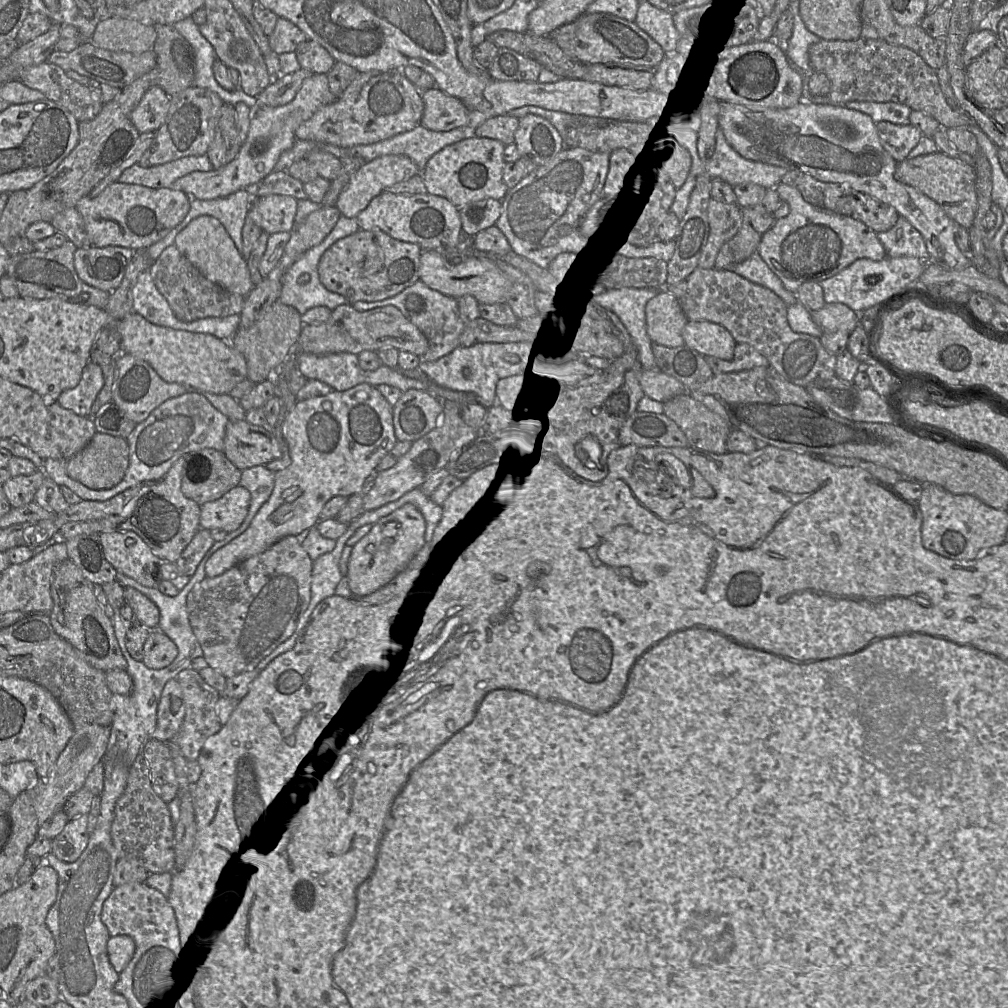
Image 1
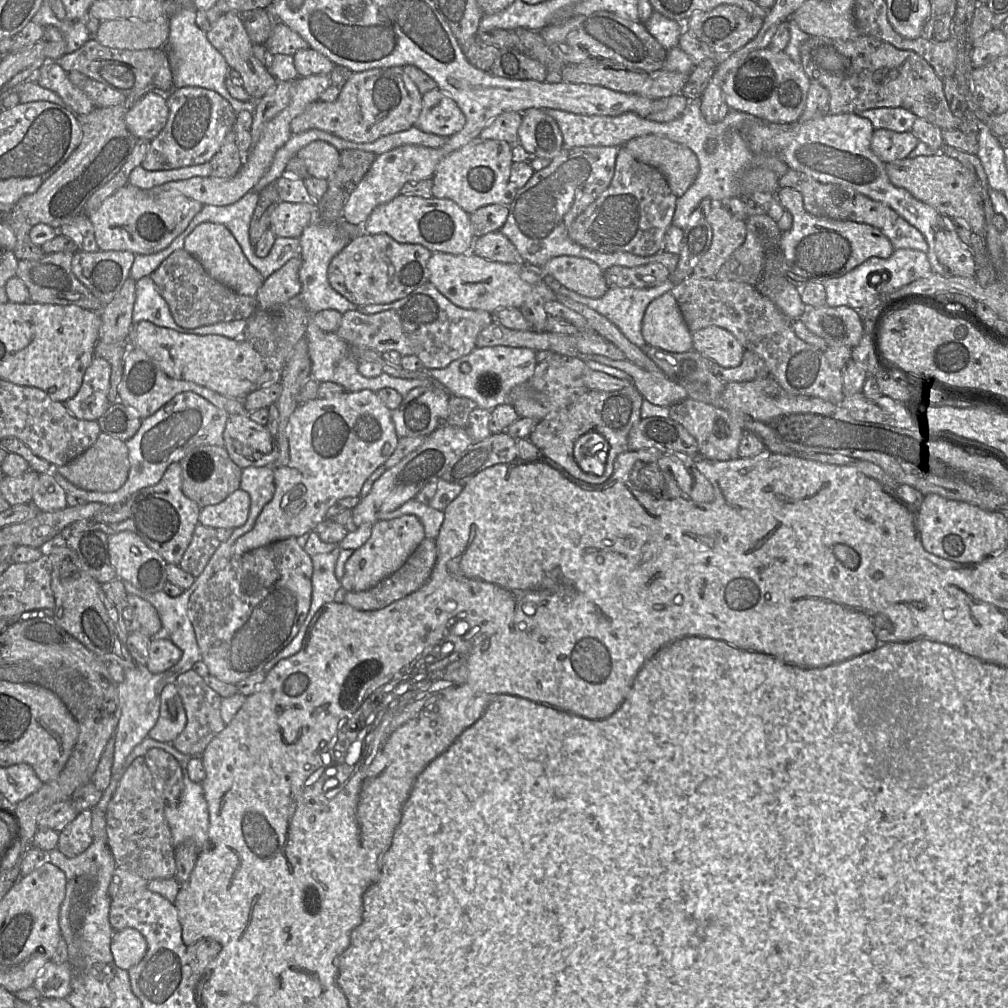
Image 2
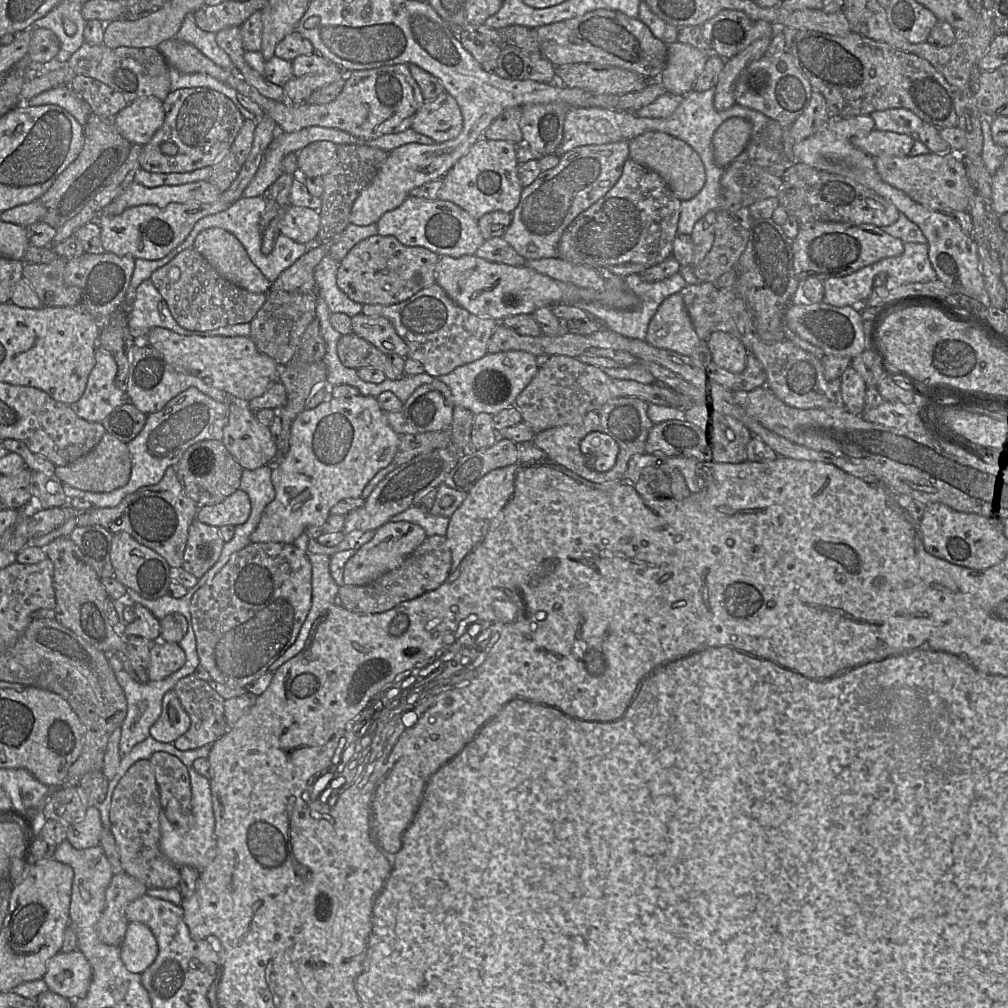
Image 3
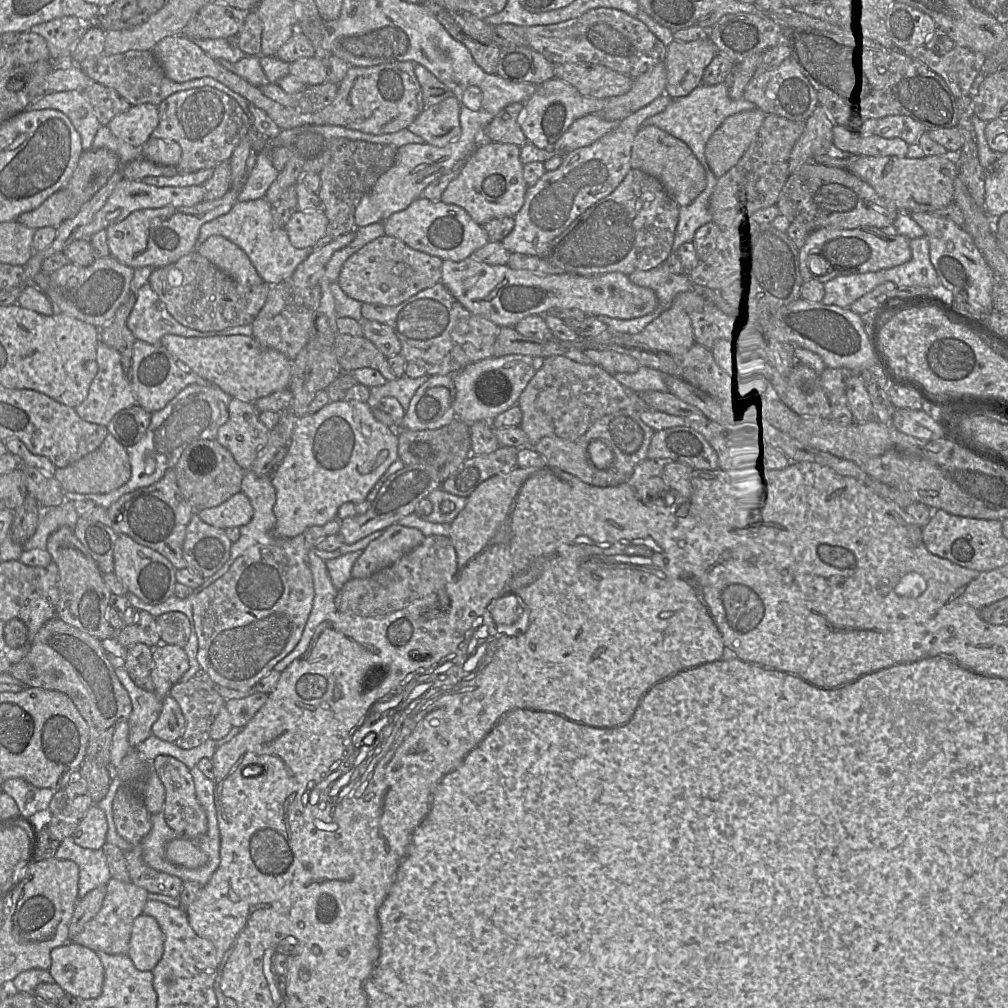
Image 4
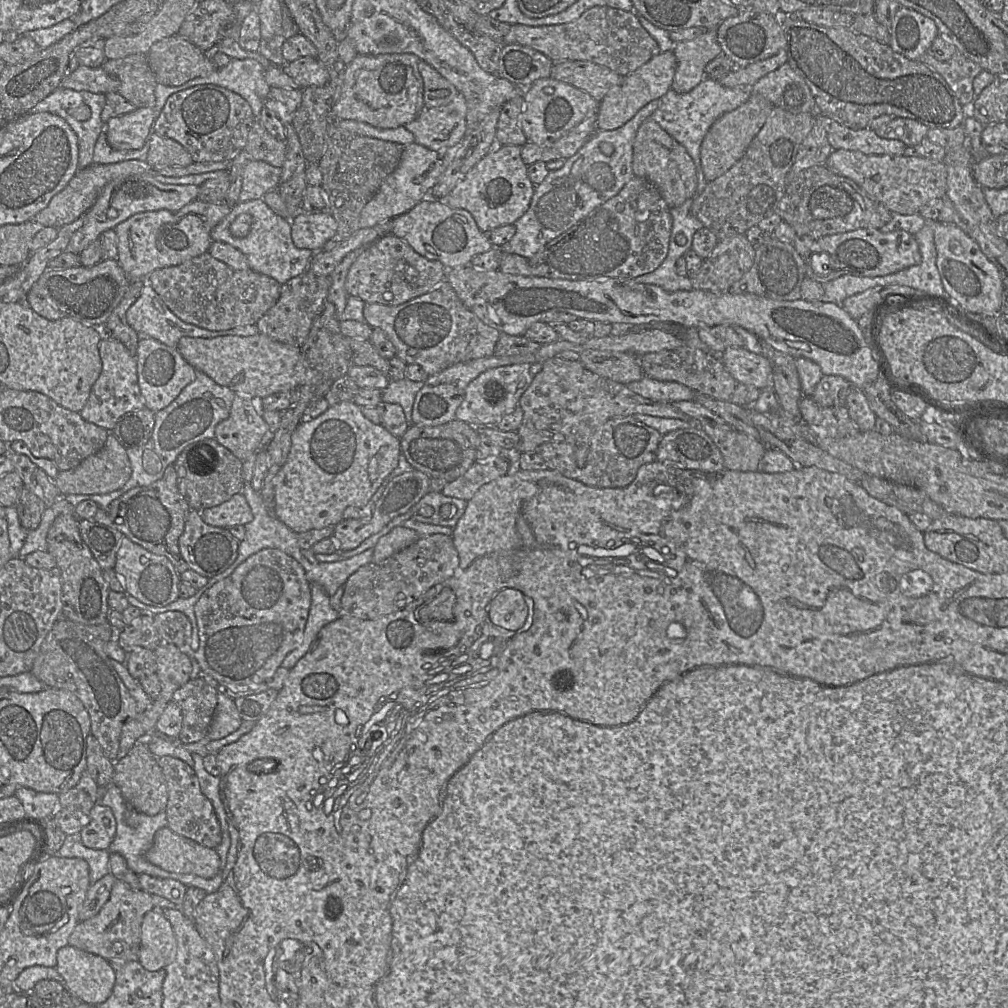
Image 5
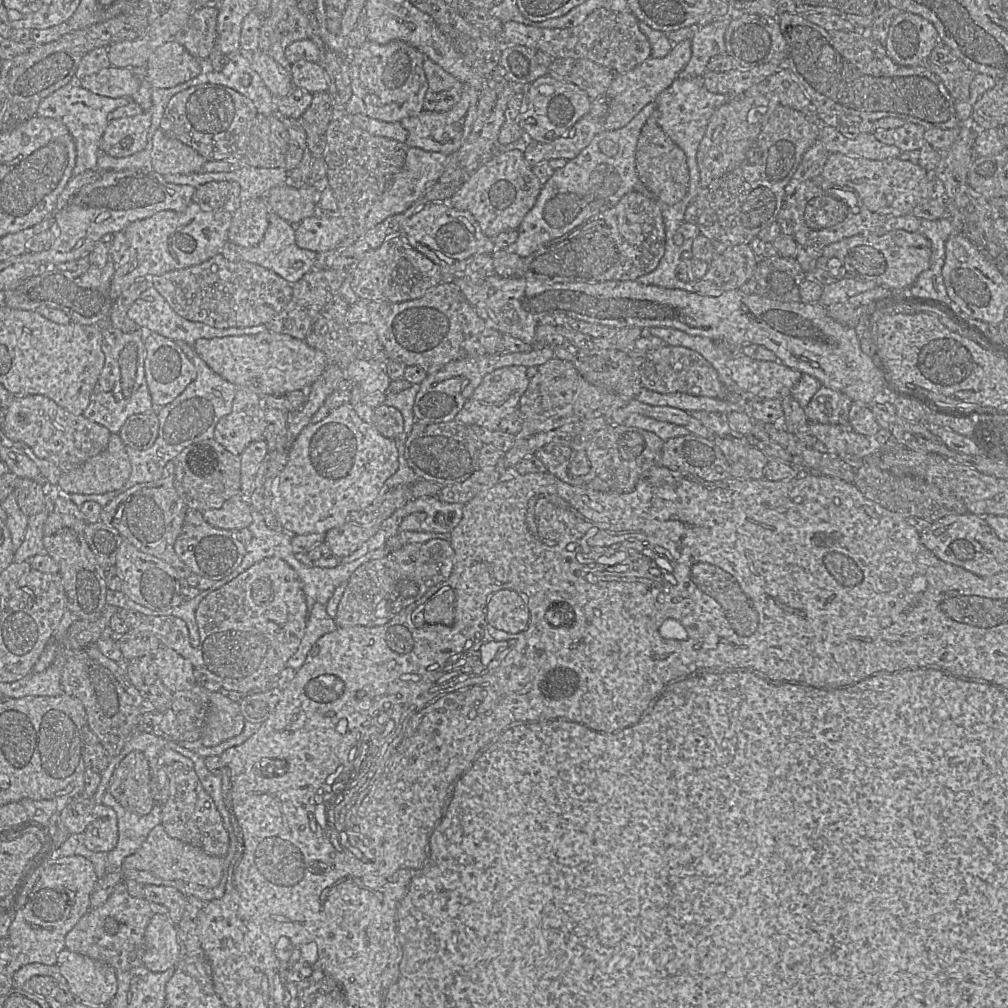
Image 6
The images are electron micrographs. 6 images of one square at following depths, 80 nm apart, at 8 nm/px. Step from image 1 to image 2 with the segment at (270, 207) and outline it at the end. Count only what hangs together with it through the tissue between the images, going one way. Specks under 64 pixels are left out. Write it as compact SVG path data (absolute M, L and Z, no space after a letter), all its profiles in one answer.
M280 201L270 216L269 228L276 237L300 238L311 222L314 205Z

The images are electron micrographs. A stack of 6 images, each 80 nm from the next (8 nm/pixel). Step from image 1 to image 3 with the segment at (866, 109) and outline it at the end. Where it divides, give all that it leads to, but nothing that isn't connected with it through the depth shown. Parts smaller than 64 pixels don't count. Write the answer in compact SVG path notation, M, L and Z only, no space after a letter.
M907 109L875 111L869 116L874 120L875 129L878 131L889 131L912 136L916 136L916 133L924 123Z

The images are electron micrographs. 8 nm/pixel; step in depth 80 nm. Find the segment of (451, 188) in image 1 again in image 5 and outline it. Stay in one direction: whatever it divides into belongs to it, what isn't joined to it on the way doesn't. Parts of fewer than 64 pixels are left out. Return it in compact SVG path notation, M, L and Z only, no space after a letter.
M496 145L457 183L445 198L445 203L451 208L469 211L485 233L502 225L514 224L529 208L536 187L522 161L521 147Z

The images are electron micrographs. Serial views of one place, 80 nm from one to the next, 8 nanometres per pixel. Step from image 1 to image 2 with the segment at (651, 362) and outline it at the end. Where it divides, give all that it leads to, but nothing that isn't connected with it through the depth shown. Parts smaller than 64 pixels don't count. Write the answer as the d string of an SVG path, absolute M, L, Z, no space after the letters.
M550 275L543 277L543 280L553 291L556 298L570 298L595 310L612 322L630 342L641 349L646 346L646 342L642 336L642 320L647 306L657 297L669 292L676 284L671 279L668 279L652 288L608 287L607 292L600 298L590 298L567 289Z

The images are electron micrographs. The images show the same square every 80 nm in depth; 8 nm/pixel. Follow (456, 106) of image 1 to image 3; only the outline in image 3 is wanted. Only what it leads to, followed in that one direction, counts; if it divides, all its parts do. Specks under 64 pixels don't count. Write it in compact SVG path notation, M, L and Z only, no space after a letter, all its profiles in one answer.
M443 92L434 100L425 101L412 118L410 128L431 138L436 144L456 138L463 128L463 117L456 99Z

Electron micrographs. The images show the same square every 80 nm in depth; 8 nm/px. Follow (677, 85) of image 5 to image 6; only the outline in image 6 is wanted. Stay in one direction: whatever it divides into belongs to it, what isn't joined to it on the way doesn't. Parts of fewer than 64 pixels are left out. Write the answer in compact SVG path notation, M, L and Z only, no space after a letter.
M717 19L699 26L689 39L691 55L682 71L684 78L700 79L714 56L727 53L728 25L729 19Z

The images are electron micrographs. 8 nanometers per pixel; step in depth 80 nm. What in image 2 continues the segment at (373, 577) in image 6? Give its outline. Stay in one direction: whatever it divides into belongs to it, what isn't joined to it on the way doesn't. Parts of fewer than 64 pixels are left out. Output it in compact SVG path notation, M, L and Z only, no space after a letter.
M425 538L406 562L397 571L387 576L374 587L365 591L347 591L345 603L362 611L378 610L402 599L420 589L429 579L436 563L437 547L435 539Z

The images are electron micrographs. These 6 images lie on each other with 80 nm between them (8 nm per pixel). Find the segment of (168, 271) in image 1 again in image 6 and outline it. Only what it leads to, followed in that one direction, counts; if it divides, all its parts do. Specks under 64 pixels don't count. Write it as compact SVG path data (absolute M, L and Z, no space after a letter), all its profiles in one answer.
M214 255L191 267L152 276L150 284L181 317L212 328L265 325L288 302L292 284L258 267Z

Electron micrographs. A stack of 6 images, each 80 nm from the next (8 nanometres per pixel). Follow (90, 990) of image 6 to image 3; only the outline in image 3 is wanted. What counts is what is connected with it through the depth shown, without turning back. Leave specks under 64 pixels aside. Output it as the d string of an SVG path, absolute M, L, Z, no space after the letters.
M78 949L69 953L59 951L47 961L47 972L42 979L48 990L69 1000L84 998L92 981L92 967Z

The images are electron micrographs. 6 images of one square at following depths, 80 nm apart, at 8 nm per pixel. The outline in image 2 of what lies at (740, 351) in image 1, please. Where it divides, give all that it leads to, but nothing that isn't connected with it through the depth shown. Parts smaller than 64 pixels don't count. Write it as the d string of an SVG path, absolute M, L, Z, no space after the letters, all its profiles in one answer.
M744 350L740 365L734 368L724 368L709 358L705 358L705 363L724 383L747 382L769 376L769 369L764 360L750 350Z

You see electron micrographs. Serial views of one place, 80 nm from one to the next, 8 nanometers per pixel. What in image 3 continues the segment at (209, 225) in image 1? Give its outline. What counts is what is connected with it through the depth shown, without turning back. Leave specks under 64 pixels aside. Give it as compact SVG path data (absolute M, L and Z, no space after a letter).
M212 227L200 232L193 248L226 280L251 293L267 293L271 283L253 264L240 241L230 232Z

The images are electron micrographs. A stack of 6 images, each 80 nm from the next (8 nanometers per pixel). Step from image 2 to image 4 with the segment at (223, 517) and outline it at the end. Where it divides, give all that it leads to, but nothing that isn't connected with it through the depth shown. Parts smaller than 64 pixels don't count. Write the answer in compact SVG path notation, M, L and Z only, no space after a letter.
M240 491L218 506L199 511L198 515L205 523L225 530L249 523L253 517L253 507L249 498Z

